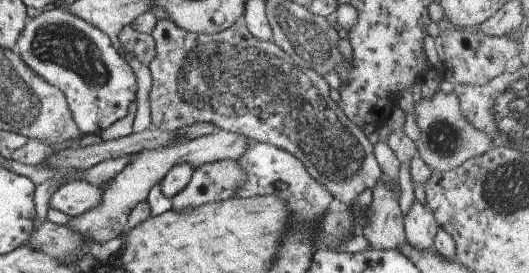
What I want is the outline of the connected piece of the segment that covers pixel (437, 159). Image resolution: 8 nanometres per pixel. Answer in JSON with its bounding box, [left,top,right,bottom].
[415,90,495,172]

